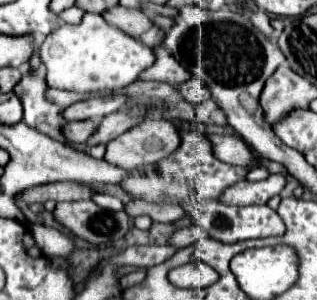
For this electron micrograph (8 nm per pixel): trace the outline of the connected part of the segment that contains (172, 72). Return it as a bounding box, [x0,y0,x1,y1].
[138,47,194,87]

